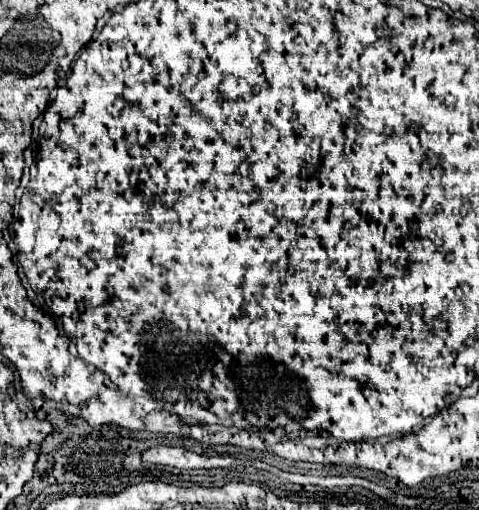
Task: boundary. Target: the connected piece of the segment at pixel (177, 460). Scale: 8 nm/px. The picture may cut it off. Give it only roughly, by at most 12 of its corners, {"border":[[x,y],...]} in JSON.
{"border":[[151,447],[147,463],[179,469],[211,469],[219,457],[197,455],[183,447]]}

